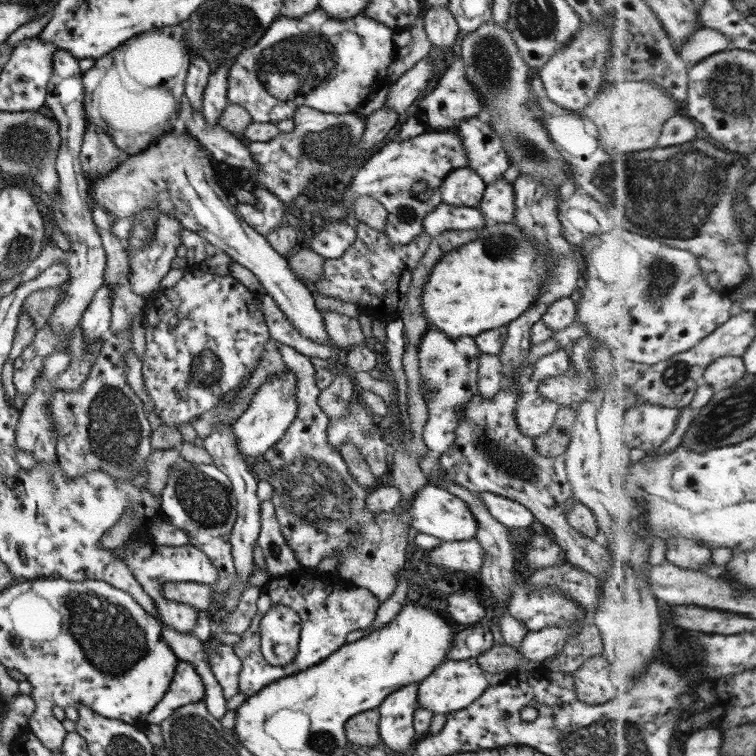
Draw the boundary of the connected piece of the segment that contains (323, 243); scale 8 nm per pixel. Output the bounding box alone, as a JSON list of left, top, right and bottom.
[304,221,355,259]

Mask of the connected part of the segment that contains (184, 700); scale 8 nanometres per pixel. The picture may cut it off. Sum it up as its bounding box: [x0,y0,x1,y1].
[146,660,204,725]

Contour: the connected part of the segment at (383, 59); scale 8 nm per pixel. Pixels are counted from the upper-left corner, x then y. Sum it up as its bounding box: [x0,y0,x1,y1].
[226,7,397,125]

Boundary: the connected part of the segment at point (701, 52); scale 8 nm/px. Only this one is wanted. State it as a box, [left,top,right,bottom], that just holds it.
[677,27,733,64]

